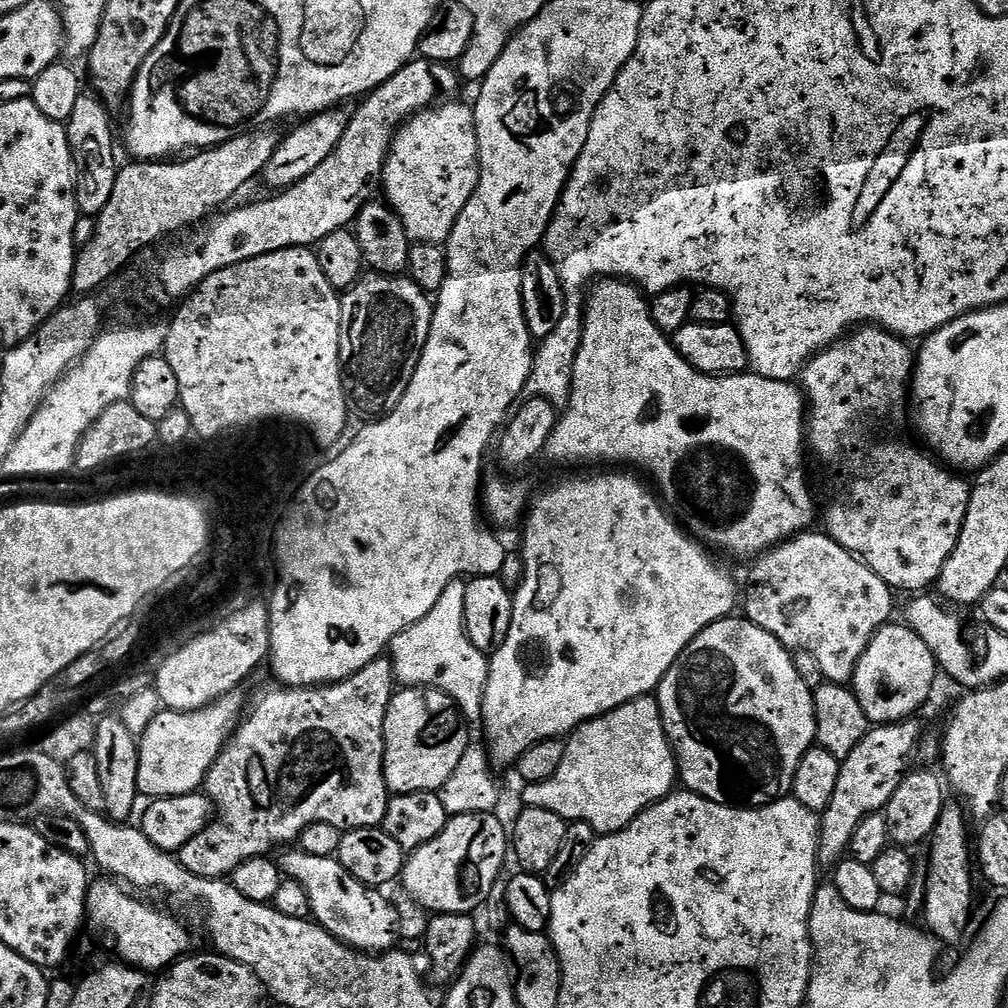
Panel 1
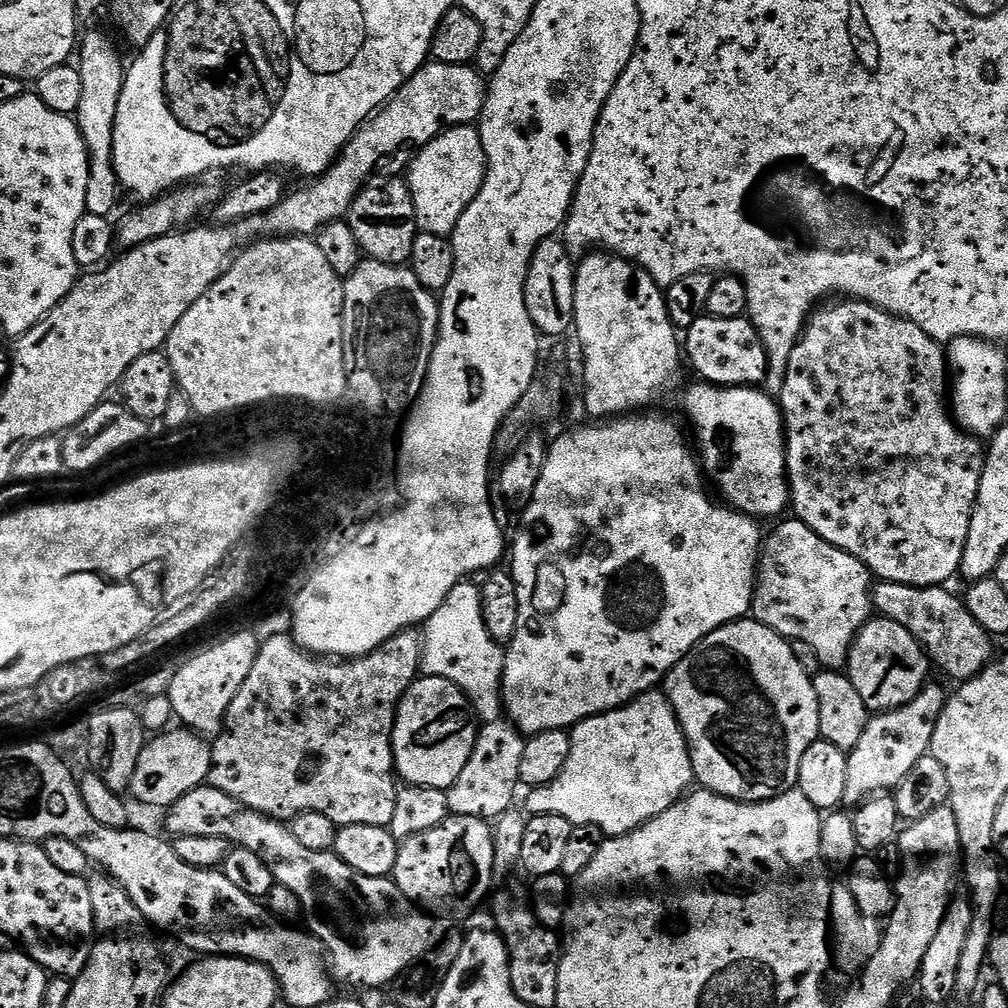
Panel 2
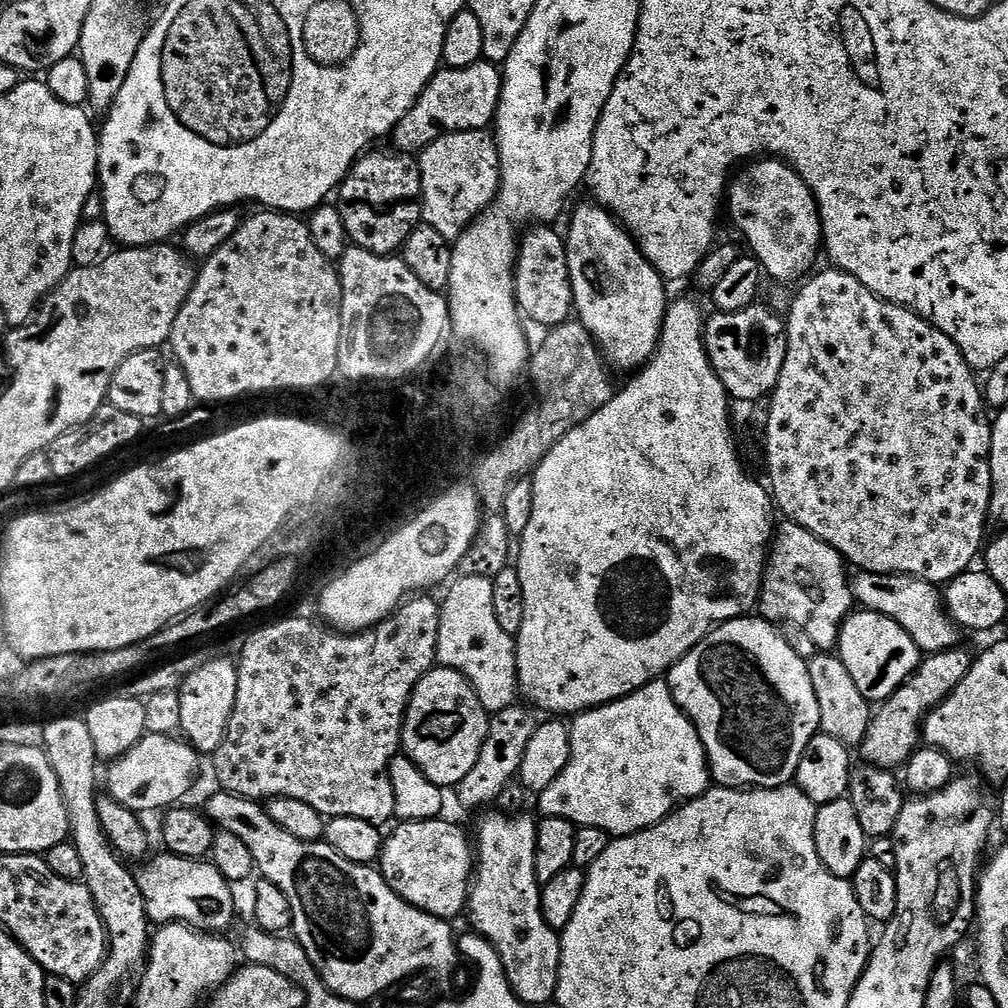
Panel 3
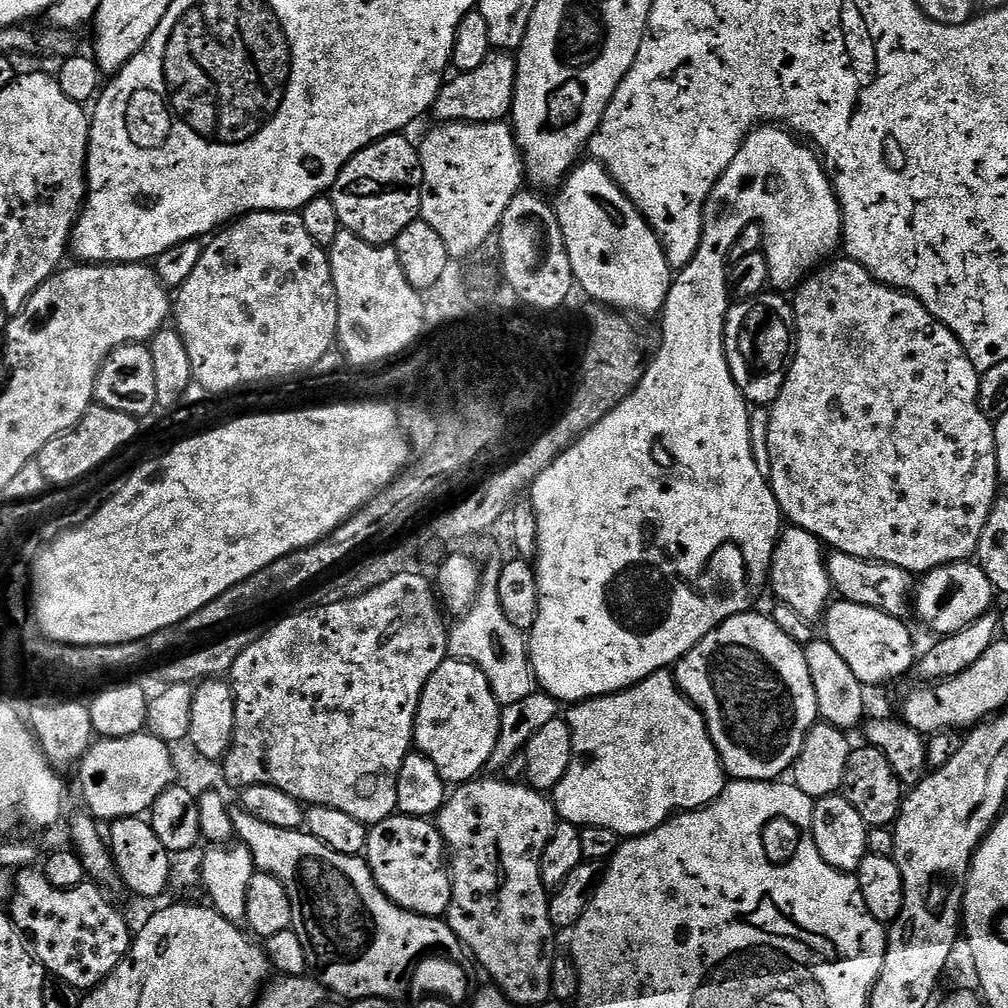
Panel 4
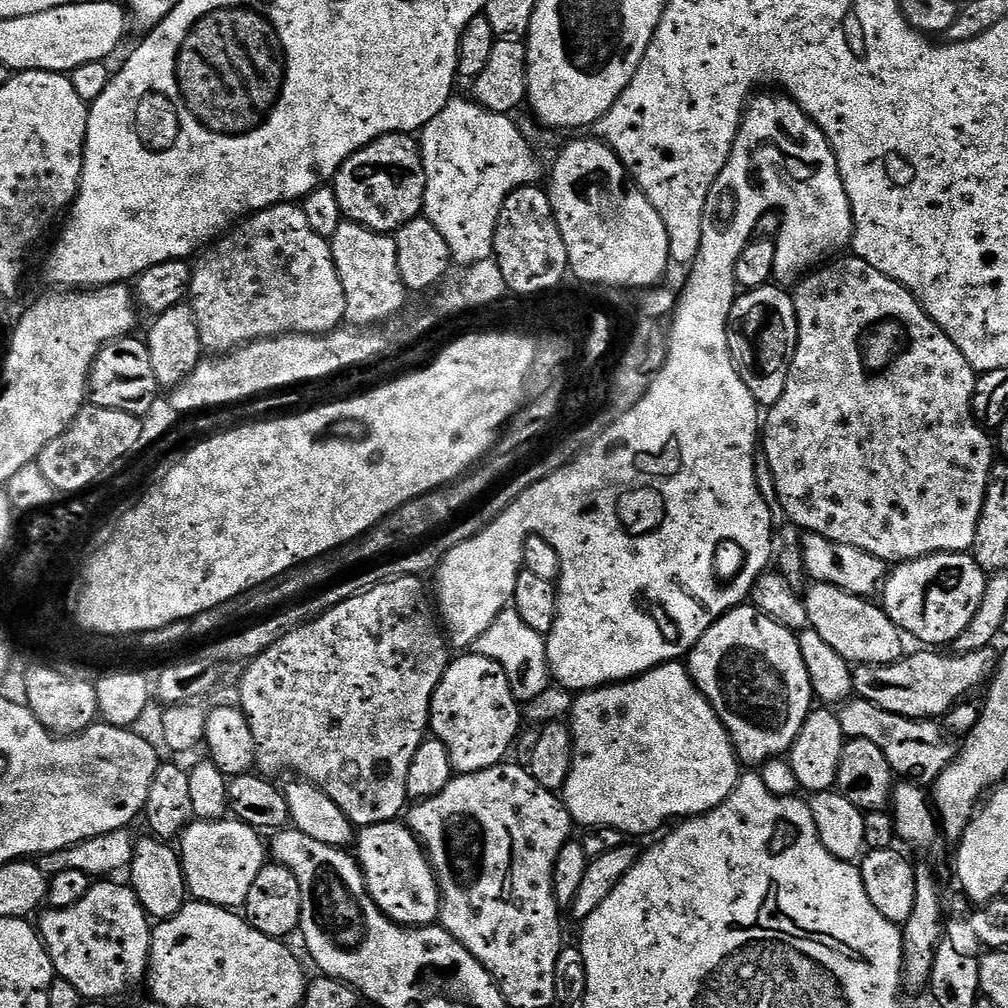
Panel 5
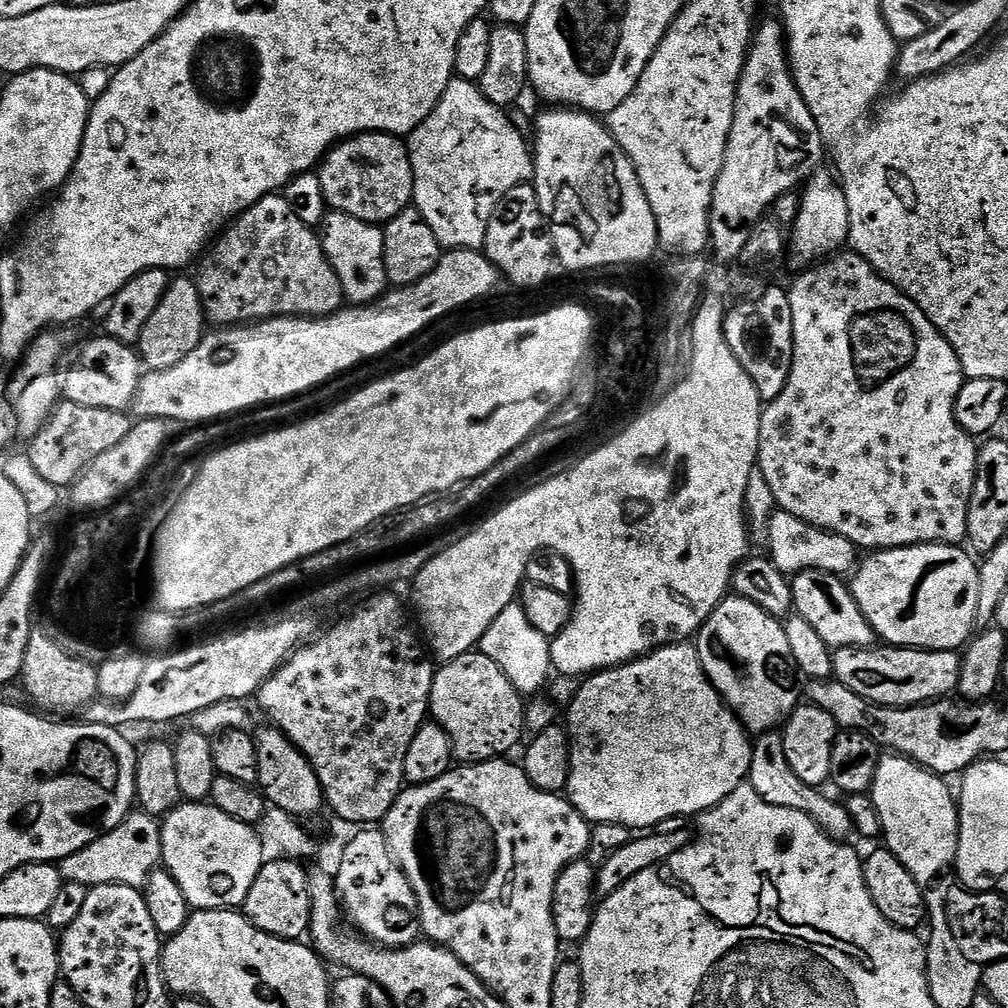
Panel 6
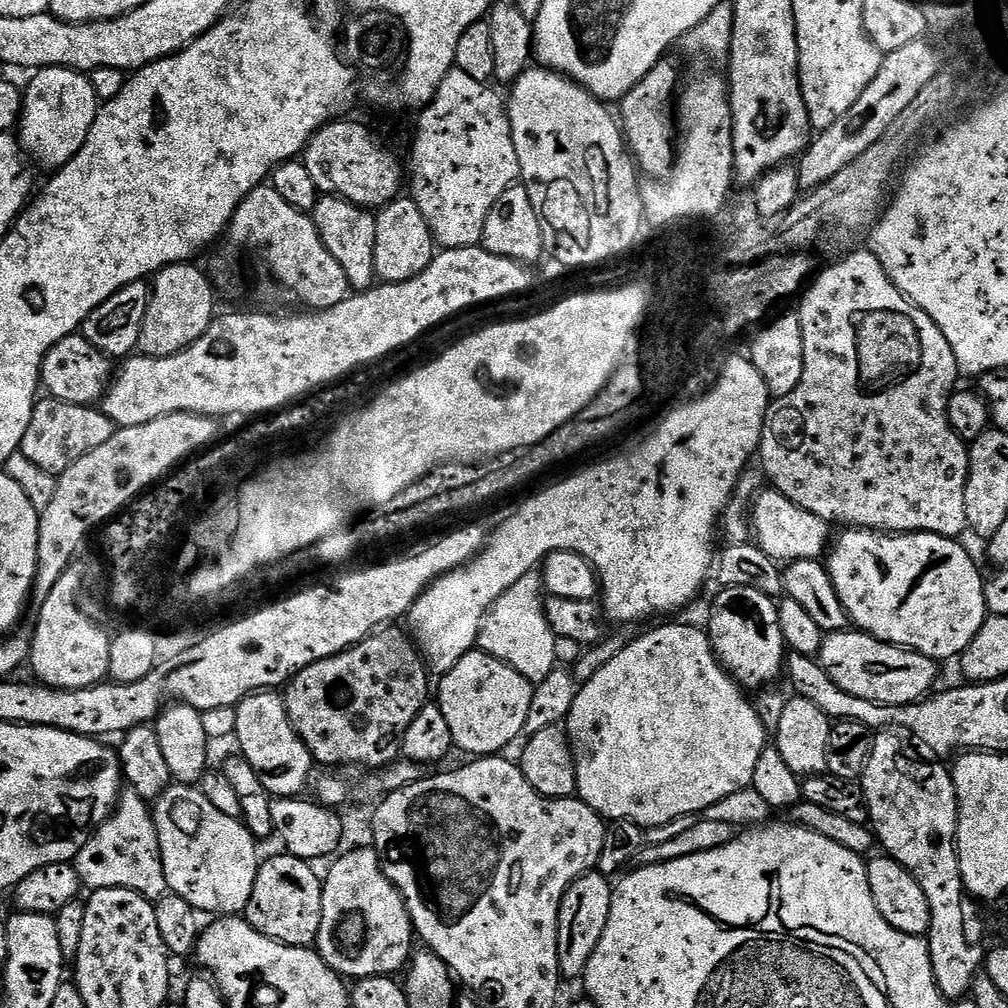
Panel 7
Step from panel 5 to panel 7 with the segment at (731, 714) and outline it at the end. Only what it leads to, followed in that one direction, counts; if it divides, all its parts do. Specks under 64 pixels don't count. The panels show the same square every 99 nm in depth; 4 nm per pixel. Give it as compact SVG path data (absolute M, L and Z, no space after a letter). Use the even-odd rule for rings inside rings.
M724 588L707 613L706 631L716 659L724 671L745 690L775 685L786 668L786 645L778 622L778 604L773 597L753 588Z

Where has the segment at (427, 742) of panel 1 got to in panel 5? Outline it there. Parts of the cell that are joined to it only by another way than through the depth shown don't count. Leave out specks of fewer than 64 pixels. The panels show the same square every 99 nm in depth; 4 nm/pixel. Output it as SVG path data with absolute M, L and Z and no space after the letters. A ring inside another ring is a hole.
M460 654L449 663L432 695L430 732L442 742L457 773L501 763L522 731L522 708L510 690L506 670L485 656Z

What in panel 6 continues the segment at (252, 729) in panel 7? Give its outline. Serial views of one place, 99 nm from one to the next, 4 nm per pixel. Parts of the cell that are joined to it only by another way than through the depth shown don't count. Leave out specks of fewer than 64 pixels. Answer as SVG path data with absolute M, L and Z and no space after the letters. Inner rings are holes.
M267 727L255 729L254 732L258 754L256 779L265 800L269 805L284 810L286 814L295 818L316 816L320 811L325 811L324 791L318 782L318 774L310 766L310 762L284 737L279 728Z

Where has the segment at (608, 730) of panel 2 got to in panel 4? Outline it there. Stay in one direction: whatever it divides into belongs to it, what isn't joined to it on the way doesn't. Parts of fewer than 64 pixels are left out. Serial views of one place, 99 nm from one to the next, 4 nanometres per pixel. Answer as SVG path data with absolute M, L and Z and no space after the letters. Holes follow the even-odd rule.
M671 671L655 672L641 684L613 696L581 700L567 712L572 731L572 761L562 782L550 793L557 817L563 823L580 828L606 826L606 830L614 830L621 838L635 838L653 832L673 814L713 804L722 794L726 783L724 764L710 738L704 716L684 697Z

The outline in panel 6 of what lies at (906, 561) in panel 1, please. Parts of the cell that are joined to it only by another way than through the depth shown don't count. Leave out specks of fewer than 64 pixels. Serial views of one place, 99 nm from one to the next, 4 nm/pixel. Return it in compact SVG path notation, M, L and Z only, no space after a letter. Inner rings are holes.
M851 250L841 251L797 276L800 277L793 282L788 292L794 322L794 358L790 378L786 390L782 390L778 398L767 401L760 414L758 467L766 474L777 509L794 514L794 518L802 518L819 528L825 528L827 532L842 534L842 538L846 538L860 550L905 548L911 544L959 545L968 535L968 507L976 481L978 444L966 430L962 430L956 420L956 399L966 379L958 362L958 354L954 354L950 342L906 293L885 280L873 270L870 262Z

